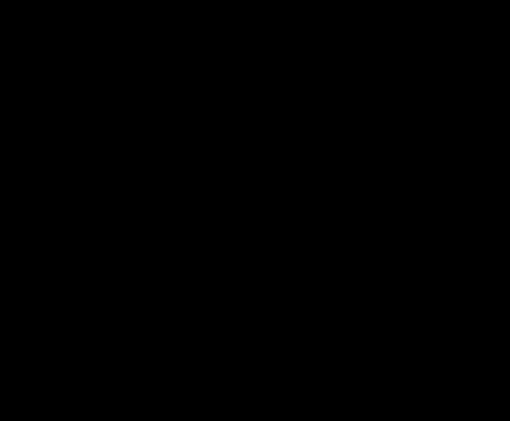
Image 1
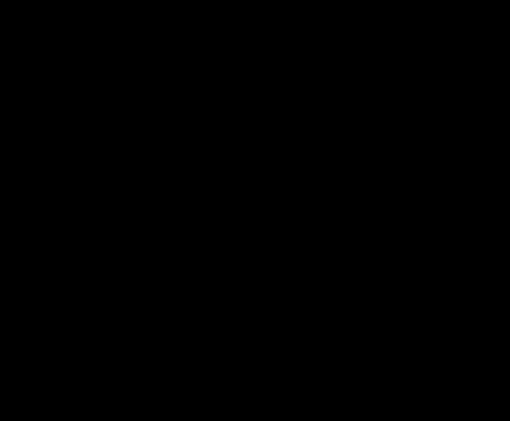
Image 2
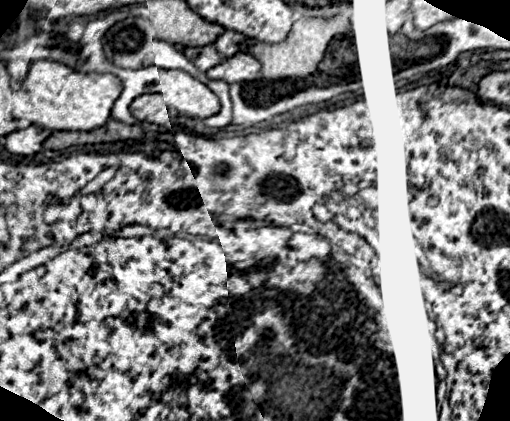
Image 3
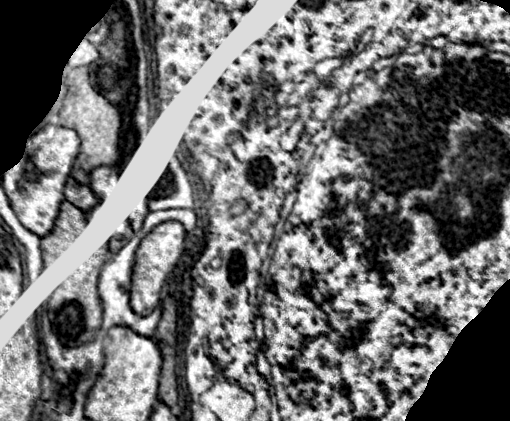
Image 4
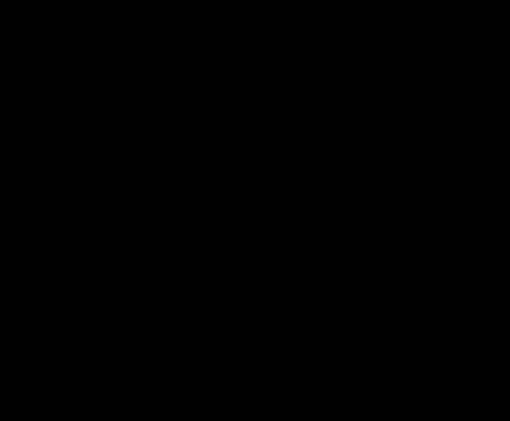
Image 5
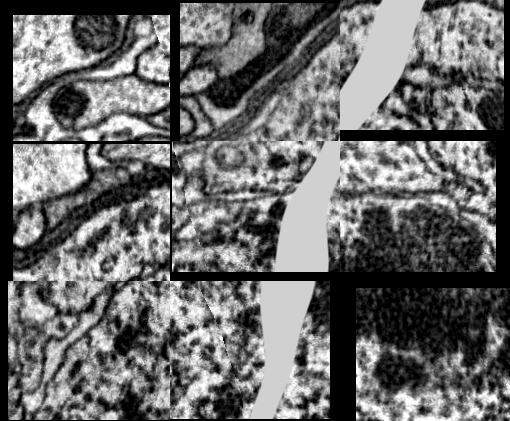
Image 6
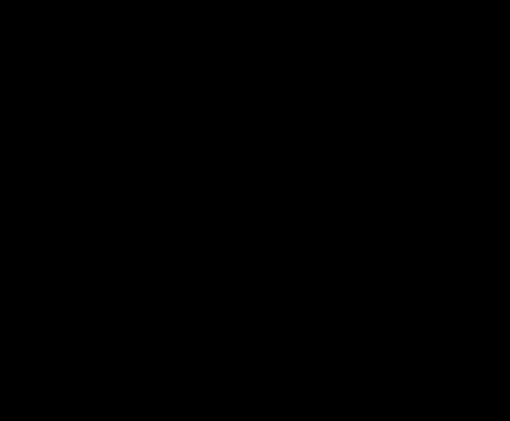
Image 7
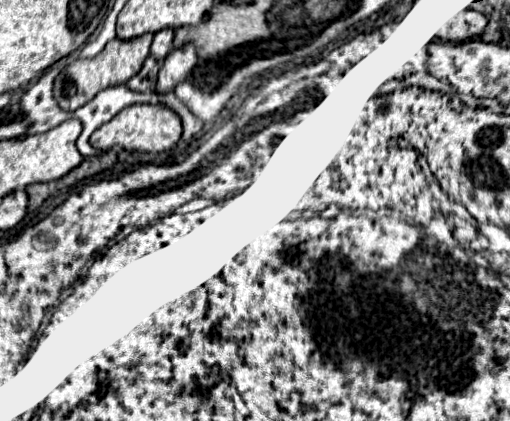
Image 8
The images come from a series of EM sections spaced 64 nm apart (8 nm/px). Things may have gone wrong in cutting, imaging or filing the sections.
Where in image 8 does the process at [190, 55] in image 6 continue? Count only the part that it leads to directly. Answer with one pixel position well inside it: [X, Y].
[161, 45]

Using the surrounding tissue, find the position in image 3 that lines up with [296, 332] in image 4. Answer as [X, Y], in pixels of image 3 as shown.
[129, 267]

